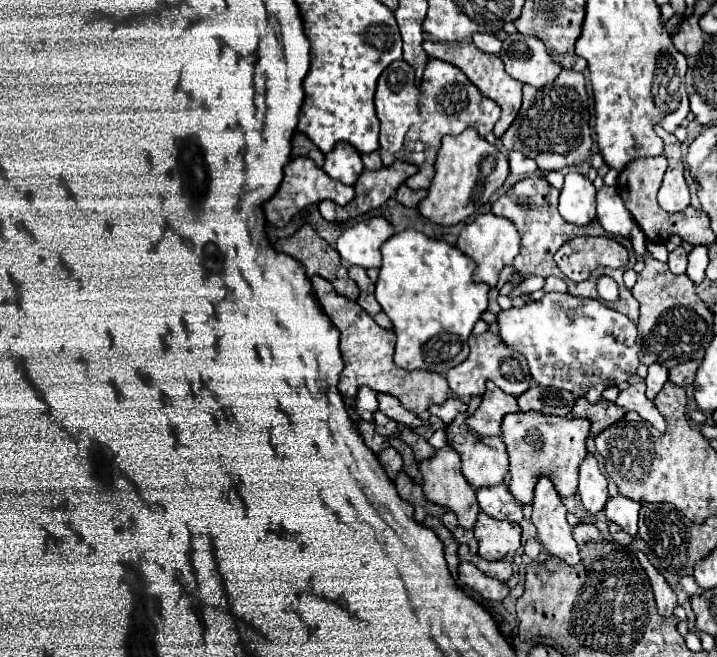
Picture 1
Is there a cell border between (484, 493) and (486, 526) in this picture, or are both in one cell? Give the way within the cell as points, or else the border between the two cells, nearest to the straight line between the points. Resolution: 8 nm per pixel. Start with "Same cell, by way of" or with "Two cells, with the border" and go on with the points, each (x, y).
Two cells, with the border (480, 512), (486, 513), (487, 515), (490, 515), (491, 517), (494, 517), (498, 520), (507, 520), (519, 524)

